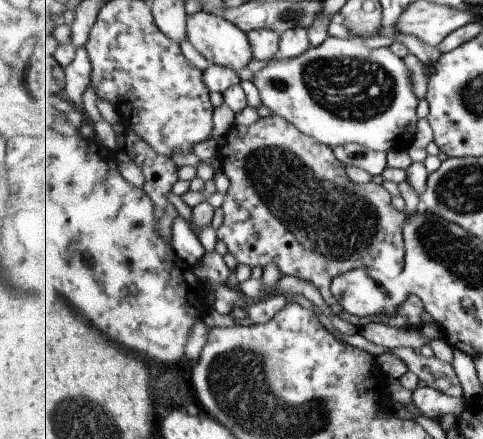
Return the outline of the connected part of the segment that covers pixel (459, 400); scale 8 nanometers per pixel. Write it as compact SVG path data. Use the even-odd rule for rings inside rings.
M426 386L416 387L411 402L423 416L430 419L437 419L443 414L453 414L458 417L465 406L463 397L446 396L436 388Z

